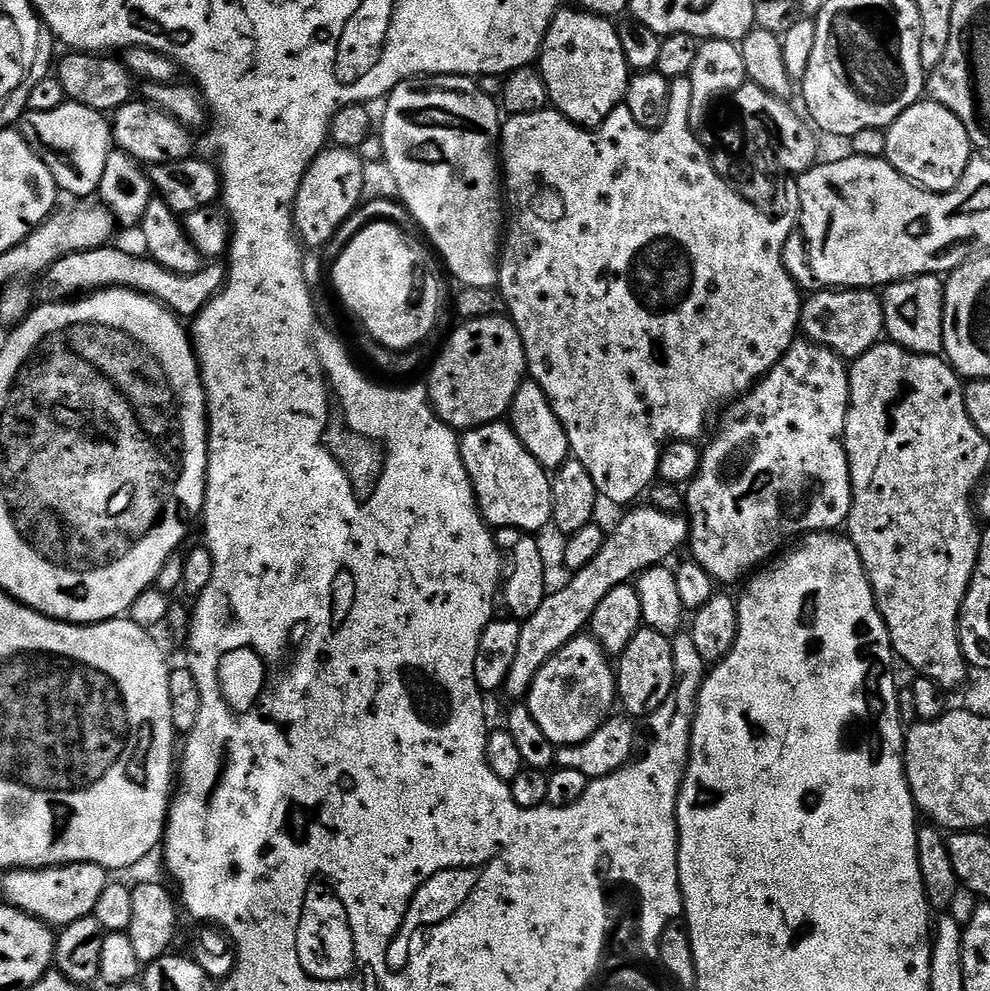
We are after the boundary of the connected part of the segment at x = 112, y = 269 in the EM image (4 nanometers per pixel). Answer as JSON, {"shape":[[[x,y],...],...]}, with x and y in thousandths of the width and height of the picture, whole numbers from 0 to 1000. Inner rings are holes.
{"shape":[[[114,248],[94,250],[91,253],[75,254],[57,263],[49,271],[48,281],[55,287],[54,302],[65,305],[82,297],[91,297],[109,290],[127,290],[158,302],[171,310],[181,320],[196,321],[225,291],[229,271],[220,264],[207,267],[198,275],[182,277],[162,268],[153,260],[135,258]]]}

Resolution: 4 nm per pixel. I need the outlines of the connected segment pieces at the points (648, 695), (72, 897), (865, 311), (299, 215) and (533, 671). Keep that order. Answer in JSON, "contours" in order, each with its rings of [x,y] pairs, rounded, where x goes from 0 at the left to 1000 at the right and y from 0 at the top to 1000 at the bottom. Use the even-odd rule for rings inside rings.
{"contours":[[[[651,632],[642,638],[640,644],[633,650],[629,658],[625,661],[626,672],[623,671],[623,701],[626,710],[630,712],[629,717],[638,725],[642,723],[653,723],[667,715],[675,705],[680,703],[682,689],[685,685],[680,668],[679,647],[676,643],[660,636],[660,634]]],[[[77,871],[61,873],[57,876],[44,877],[11,877],[3,884],[3,907],[12,915],[44,929],[51,934],[66,935],[81,927],[85,922],[69,922],[81,914],[87,912],[87,904],[95,904],[93,913],[97,916],[106,896],[111,891],[110,881],[95,871]]],[[[875,291],[824,293],[817,303],[815,300],[811,304],[807,334],[819,346],[829,347],[860,365],[875,357],[884,347],[890,346],[894,338],[893,308],[884,294]]],[[[335,147],[316,161],[299,197],[297,217],[299,233],[312,251],[323,250],[352,221],[360,208],[367,203],[367,170],[365,154]]],[[[658,511],[641,513],[634,515],[639,517],[632,518],[627,523],[626,530],[616,537],[607,557],[592,572],[583,576],[575,589],[565,595],[564,599],[549,602],[542,618],[526,629],[523,658],[511,689],[511,697],[521,705],[518,707],[528,707],[551,668],[565,654],[569,654],[581,642],[591,637],[604,607],[608,607],[608,603],[612,603],[612,599],[616,599],[620,591],[635,588],[660,570],[670,570],[682,553],[687,553],[690,549],[692,552],[696,548],[695,526],[690,520],[671,517]]]]}

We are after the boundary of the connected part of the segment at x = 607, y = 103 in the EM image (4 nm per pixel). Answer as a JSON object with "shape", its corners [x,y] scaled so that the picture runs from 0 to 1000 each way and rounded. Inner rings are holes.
{"shape":[[[581,6],[567,7],[552,30],[552,38],[545,47],[543,68],[545,78],[552,83],[557,108],[580,125],[601,131],[620,110],[629,106],[636,70],[632,63],[632,54],[628,50],[623,25],[617,19],[602,16],[598,12],[587,12]]]}

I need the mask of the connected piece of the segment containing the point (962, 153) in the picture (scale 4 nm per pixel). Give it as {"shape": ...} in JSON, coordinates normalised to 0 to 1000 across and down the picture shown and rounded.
{"shape":[[[930,103],[919,107],[898,125],[893,137],[892,156],[916,182],[937,194],[959,194],[968,188],[976,168],[984,160],[982,141],[976,127],[956,107]]]}

